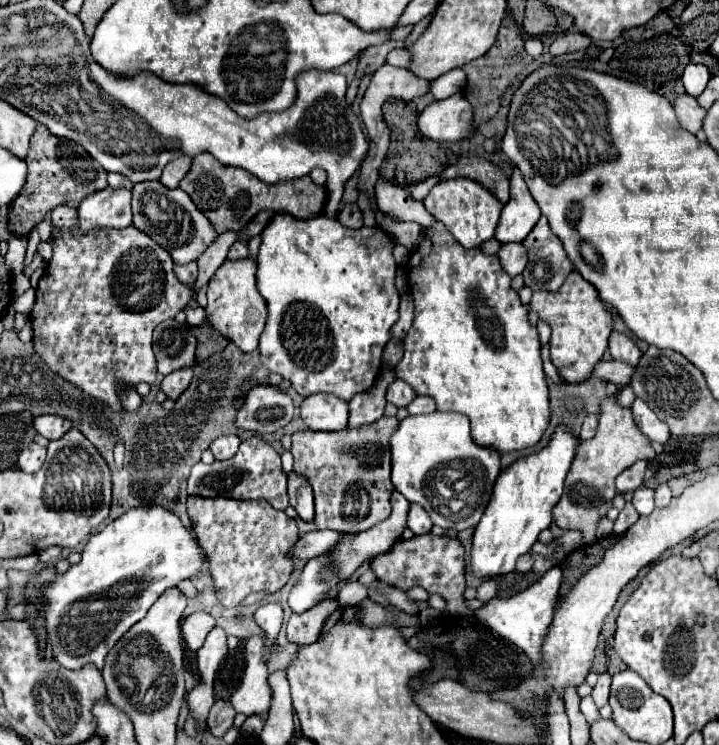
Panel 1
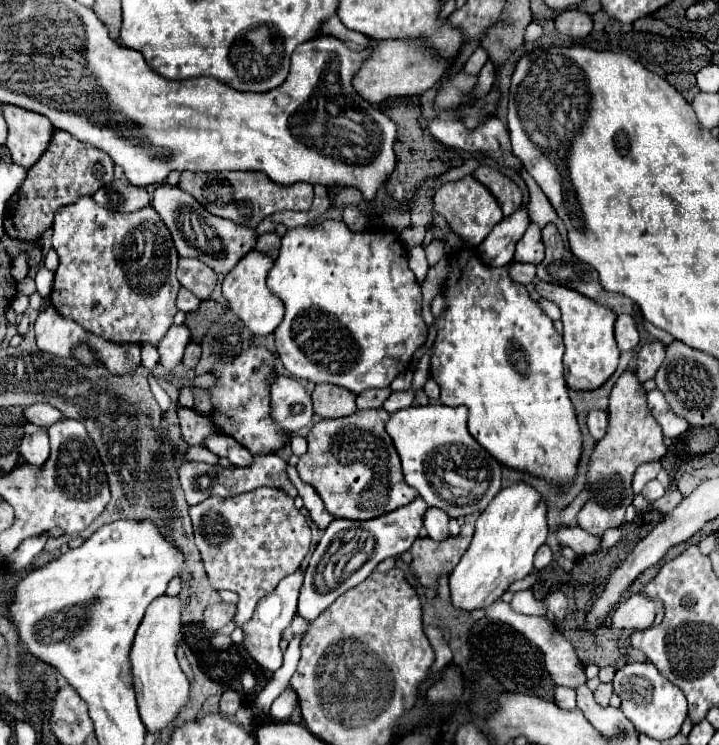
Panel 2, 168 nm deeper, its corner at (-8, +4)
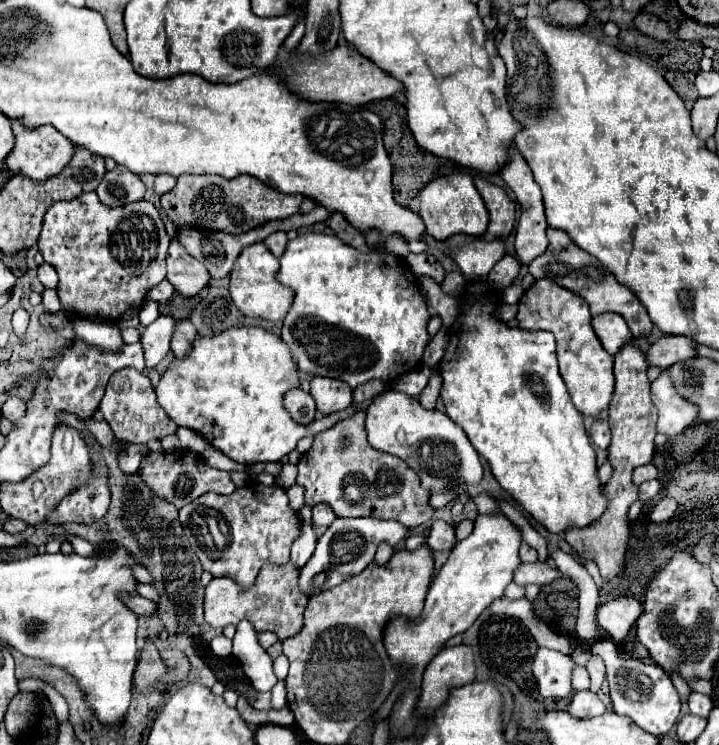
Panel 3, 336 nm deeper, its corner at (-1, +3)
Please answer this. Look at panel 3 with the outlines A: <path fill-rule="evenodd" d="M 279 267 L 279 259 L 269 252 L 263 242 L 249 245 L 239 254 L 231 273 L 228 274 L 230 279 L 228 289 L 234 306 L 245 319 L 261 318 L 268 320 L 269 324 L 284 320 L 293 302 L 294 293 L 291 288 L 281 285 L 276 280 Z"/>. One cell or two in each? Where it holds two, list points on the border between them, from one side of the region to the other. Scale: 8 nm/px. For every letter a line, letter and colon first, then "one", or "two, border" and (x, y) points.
A: one

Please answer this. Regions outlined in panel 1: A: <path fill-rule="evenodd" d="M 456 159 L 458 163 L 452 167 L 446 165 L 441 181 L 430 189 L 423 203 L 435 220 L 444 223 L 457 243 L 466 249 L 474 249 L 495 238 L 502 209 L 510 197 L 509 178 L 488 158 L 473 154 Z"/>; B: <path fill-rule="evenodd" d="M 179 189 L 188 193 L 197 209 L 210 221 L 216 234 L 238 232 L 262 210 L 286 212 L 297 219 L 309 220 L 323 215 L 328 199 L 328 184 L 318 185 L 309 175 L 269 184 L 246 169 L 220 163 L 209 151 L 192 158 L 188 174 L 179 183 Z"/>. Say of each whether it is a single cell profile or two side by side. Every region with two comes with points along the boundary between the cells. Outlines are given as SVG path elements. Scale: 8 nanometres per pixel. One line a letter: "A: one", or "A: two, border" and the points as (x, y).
A: two, border (441, 180), (457, 176), (465, 176), (476, 180), (503, 204)
B: one

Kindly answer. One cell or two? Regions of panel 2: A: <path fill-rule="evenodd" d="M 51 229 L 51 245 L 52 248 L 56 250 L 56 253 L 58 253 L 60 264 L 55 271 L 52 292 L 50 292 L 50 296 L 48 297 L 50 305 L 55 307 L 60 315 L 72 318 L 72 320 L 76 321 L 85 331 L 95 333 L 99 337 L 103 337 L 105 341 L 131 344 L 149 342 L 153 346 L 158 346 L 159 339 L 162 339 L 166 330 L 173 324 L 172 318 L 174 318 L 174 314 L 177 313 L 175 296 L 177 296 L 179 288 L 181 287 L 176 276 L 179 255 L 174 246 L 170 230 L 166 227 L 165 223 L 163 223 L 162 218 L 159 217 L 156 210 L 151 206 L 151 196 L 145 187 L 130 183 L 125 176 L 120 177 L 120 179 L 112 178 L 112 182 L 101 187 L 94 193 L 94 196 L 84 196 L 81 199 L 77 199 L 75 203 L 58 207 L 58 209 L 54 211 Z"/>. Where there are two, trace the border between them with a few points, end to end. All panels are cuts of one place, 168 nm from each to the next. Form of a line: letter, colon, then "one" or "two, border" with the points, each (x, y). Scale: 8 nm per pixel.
A: two, border (93, 196), (99, 204), (121, 212), (130, 212), (148, 204), (150, 205)

